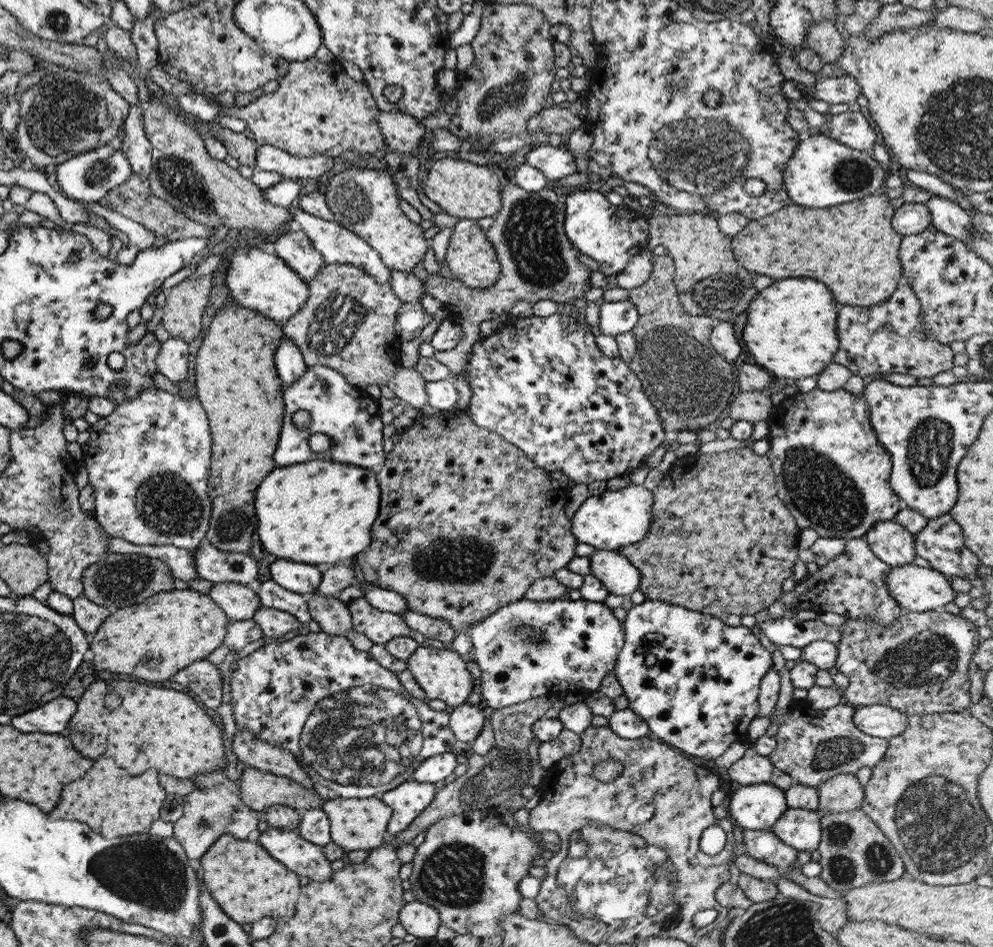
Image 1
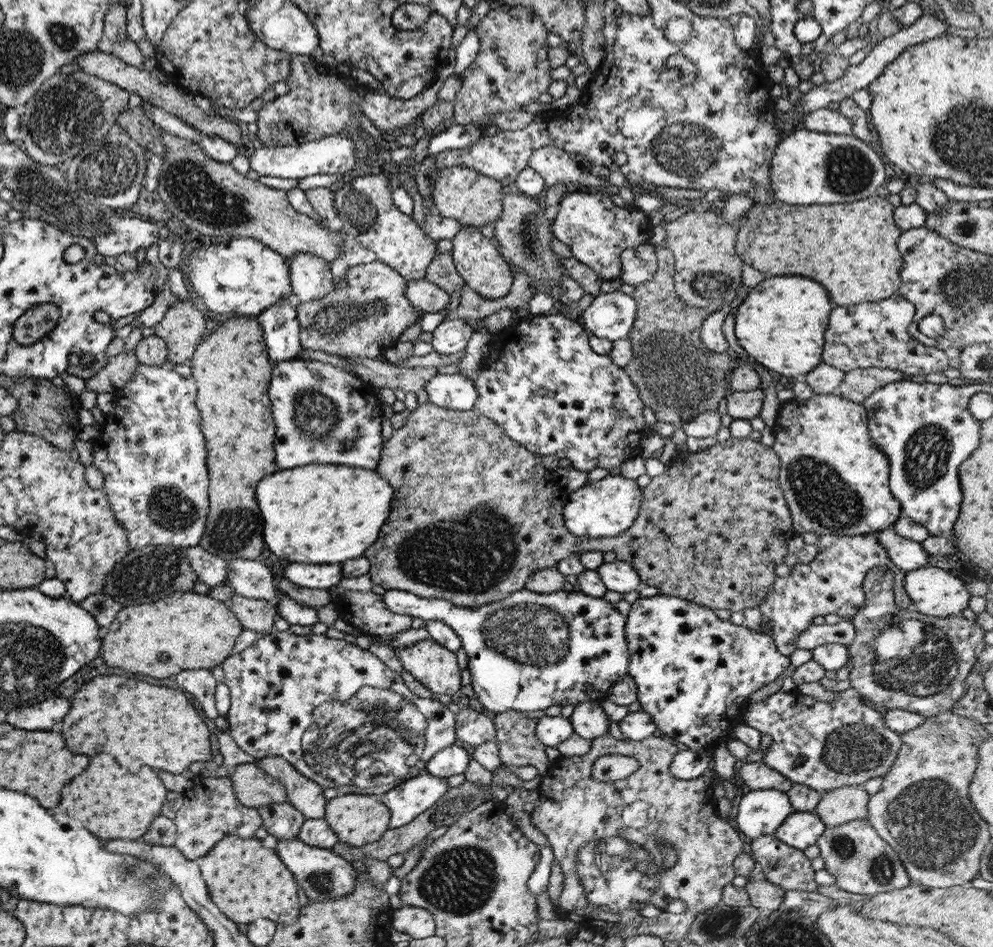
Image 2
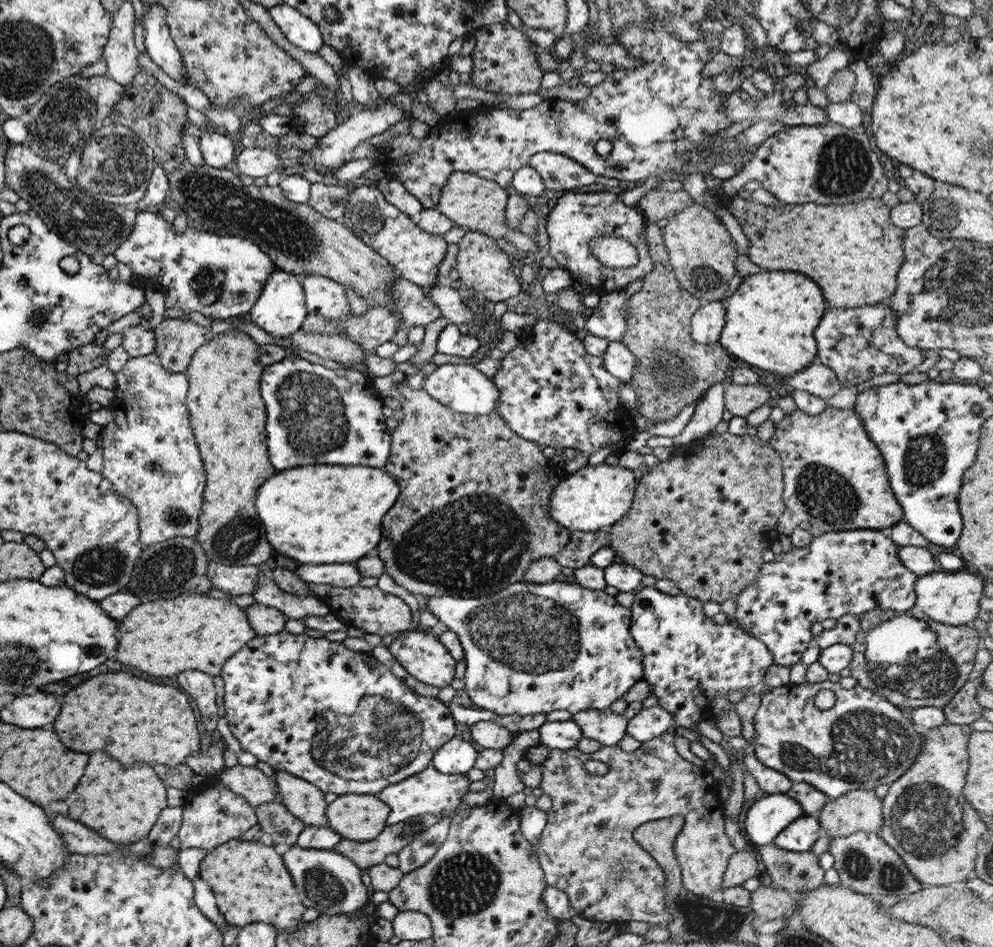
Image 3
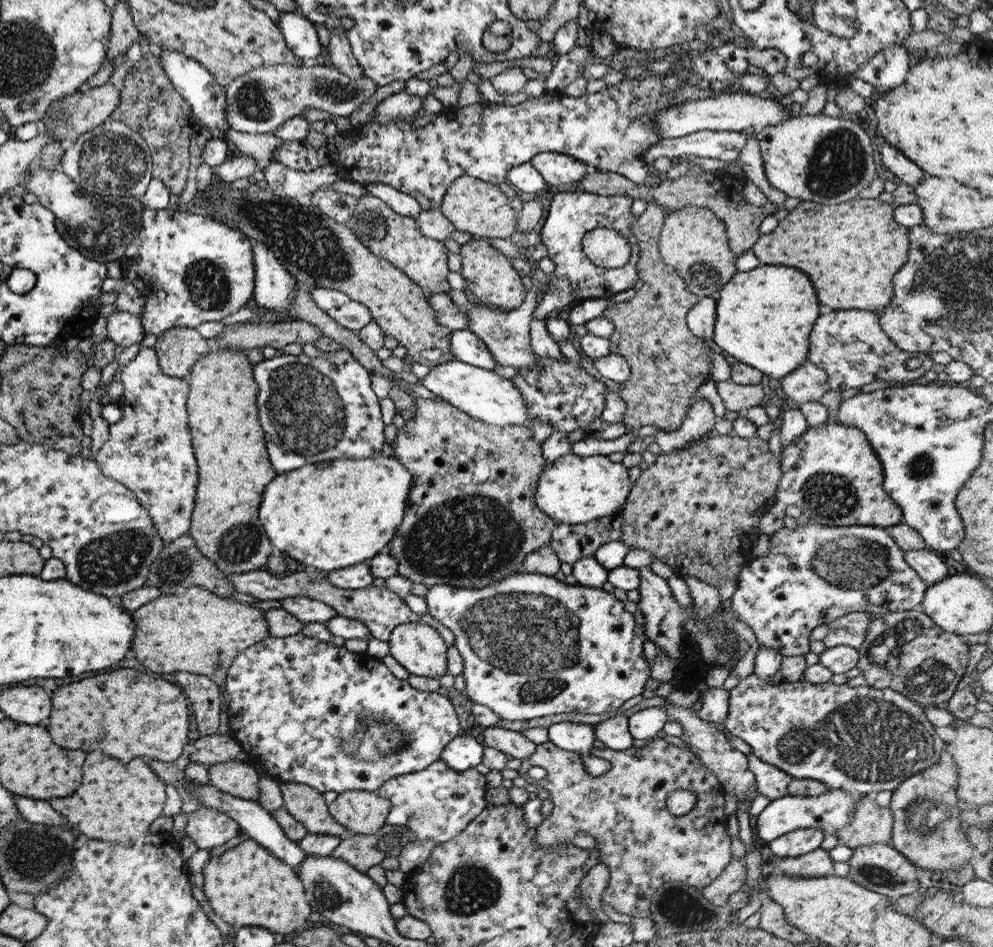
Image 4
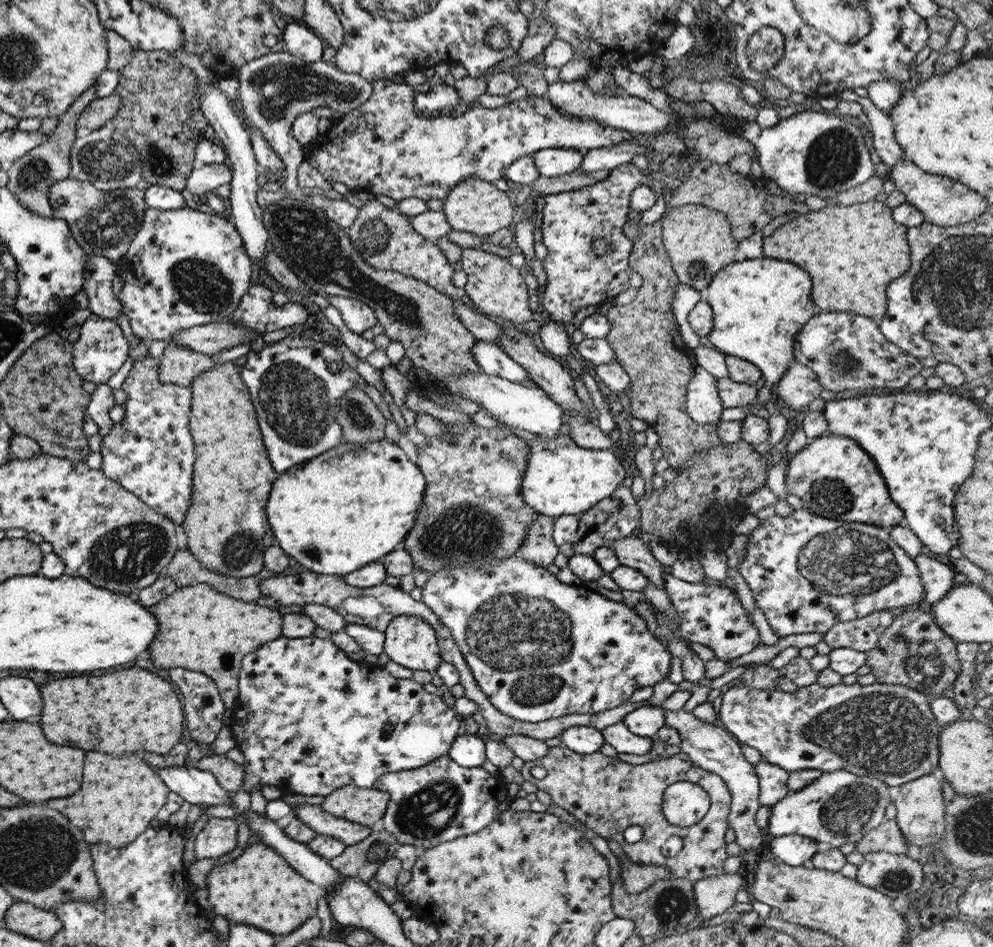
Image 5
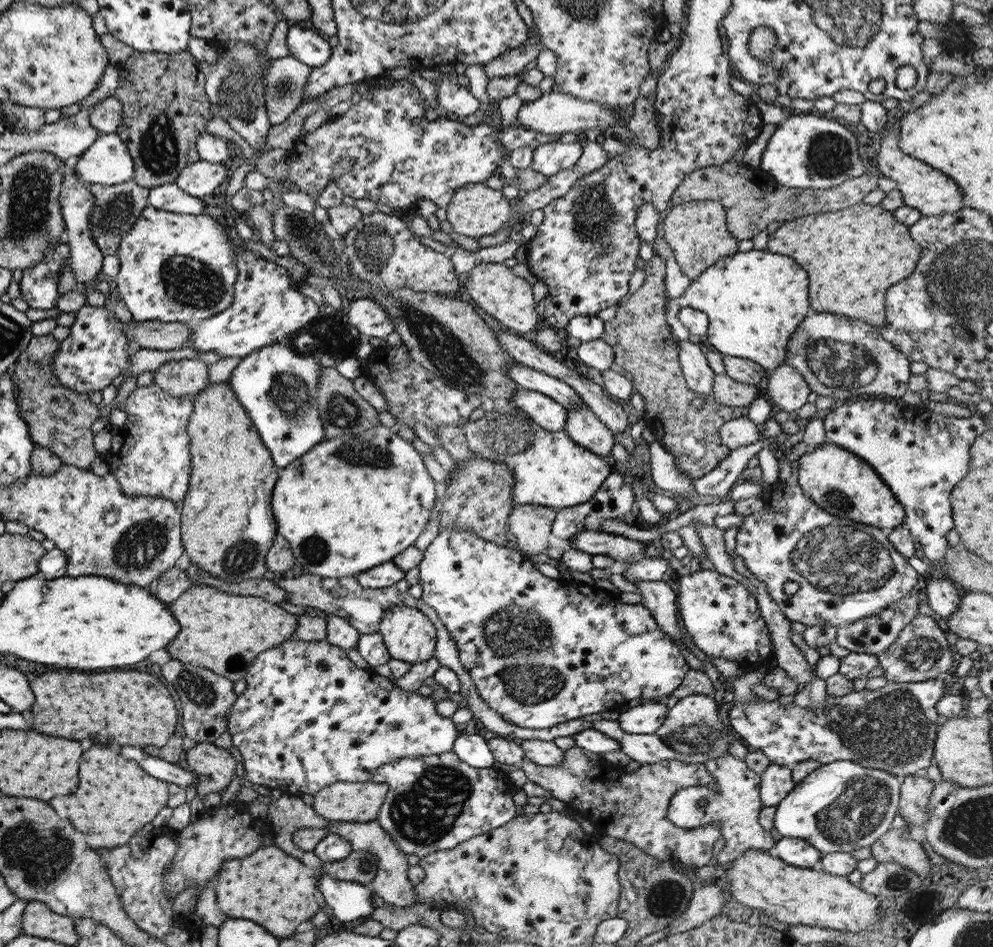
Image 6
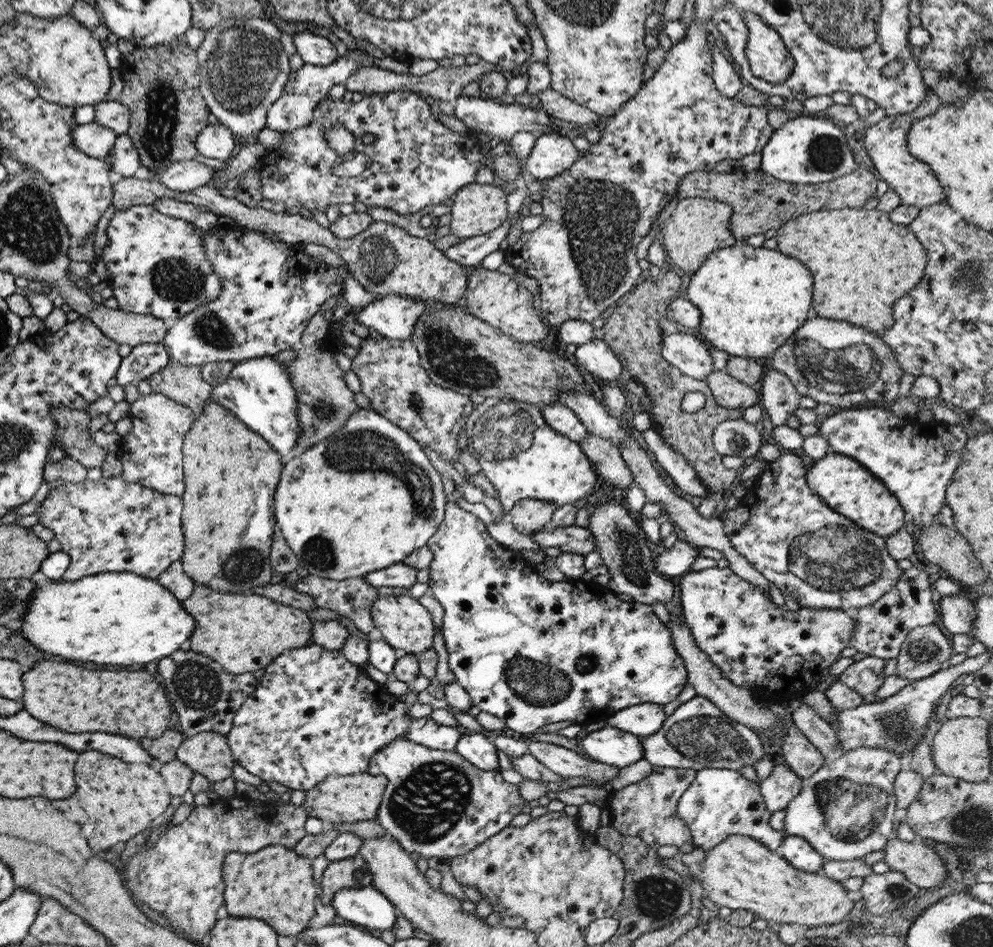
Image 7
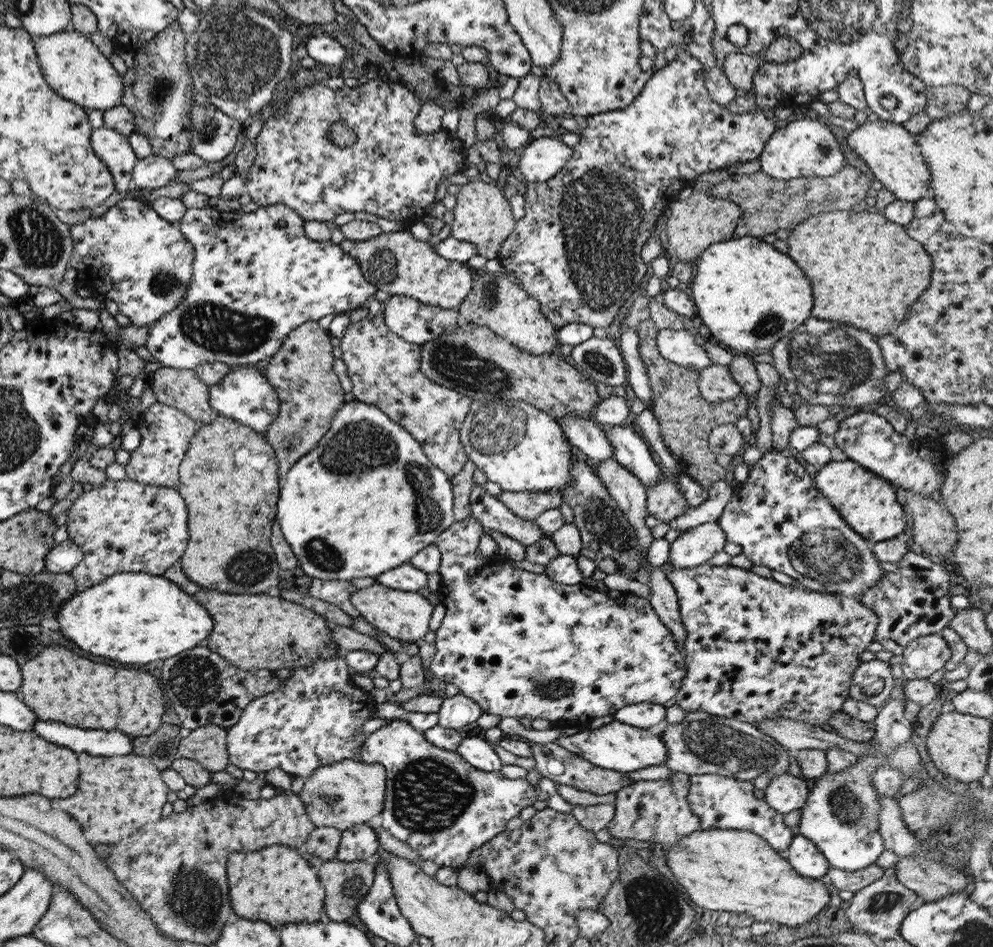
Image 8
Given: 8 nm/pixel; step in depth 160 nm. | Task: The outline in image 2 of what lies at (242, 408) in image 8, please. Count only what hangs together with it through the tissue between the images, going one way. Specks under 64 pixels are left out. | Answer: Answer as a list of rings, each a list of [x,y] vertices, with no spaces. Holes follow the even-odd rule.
[[[295,358],[271,366],[267,394],[275,418],[273,448],[277,468],[323,462],[374,470],[383,447],[380,435],[383,405],[375,388],[347,369],[317,360]],[[313,374],[324,377],[317,379]],[[341,442],[351,442],[349,450],[344,450]]]

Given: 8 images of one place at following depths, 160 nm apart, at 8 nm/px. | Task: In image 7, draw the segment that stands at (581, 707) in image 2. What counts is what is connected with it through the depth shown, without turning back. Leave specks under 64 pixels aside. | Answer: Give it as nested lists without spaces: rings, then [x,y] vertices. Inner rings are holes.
[[[697,694],[681,703],[653,734],[642,737],[640,743],[643,758],[653,767],[684,768],[696,772],[702,768],[738,771],[745,764],[753,766],[758,760],[769,758],[763,754],[763,746],[753,731],[724,715],[711,701]]]

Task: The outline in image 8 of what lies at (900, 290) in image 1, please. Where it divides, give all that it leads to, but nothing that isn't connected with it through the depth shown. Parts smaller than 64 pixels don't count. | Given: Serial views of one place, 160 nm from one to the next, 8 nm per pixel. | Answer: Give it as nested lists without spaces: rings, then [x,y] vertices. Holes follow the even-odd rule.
[[[810,316],[795,330],[774,342],[767,351],[771,355],[772,366],[778,376],[785,378],[789,388],[796,390],[799,396],[811,405],[858,408],[867,404],[882,403],[883,396],[887,394],[887,388],[883,382],[883,377],[887,373],[886,366],[875,337],[851,325],[839,321],[815,320],[815,317]]]

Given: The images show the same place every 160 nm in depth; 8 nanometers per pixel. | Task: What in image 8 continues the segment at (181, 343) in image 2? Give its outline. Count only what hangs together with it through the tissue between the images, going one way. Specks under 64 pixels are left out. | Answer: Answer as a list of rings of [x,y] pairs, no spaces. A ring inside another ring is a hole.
[[[159,367],[149,376],[149,388],[155,397],[156,402],[178,408],[179,412],[195,420],[199,425],[211,424],[217,414],[208,402],[208,386],[201,383],[196,377],[193,369],[173,369],[169,367]]]

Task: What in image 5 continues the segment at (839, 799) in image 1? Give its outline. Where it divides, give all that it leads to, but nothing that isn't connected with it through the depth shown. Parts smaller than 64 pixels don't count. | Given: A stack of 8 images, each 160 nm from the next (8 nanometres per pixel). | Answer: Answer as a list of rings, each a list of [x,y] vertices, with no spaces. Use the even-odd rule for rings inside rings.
[[[885,819],[875,828],[866,832],[854,842],[854,850],[859,854],[868,852],[886,852],[889,854],[905,854],[907,844],[895,820]]]

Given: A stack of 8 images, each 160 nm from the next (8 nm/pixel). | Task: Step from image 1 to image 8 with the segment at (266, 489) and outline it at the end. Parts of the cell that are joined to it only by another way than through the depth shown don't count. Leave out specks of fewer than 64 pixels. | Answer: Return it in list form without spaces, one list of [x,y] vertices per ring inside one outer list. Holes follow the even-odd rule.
[[[353,400],[345,402],[343,407],[335,413],[329,429],[319,440],[319,444],[301,456],[283,477],[283,484],[279,488],[277,500],[277,514],[275,520],[281,528],[281,534],[293,550],[299,568],[309,577],[321,580],[351,580],[352,578],[376,577],[382,572],[387,572],[400,564],[409,562],[409,559],[422,548],[431,545],[441,533],[445,532],[454,522],[452,513],[452,486],[450,478],[443,474],[437,467],[431,465],[422,454],[418,442],[405,429],[389,420],[380,409],[371,404],[364,404]]]

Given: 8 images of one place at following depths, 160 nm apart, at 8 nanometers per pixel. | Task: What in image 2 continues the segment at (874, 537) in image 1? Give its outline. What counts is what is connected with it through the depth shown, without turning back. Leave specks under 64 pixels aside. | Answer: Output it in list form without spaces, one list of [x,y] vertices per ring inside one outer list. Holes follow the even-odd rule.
[[[892,530],[879,531],[876,539],[885,549],[889,560],[903,572],[909,572],[927,564],[926,552],[915,541],[901,538]]]

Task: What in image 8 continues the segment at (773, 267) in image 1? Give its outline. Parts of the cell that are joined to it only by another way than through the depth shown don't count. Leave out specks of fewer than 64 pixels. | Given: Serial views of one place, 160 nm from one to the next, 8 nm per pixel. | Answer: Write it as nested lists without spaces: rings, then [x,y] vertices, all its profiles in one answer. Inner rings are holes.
[[[829,211],[815,216],[810,216],[796,224],[786,239],[787,254],[797,263],[804,275],[809,278],[811,285],[811,294],[813,295],[813,304],[815,310],[811,308],[811,316],[819,318],[819,320],[837,320],[839,322],[851,325],[853,328],[868,332],[873,337],[891,332],[905,318],[908,306],[927,288],[930,281],[931,259],[927,251],[917,242],[913,240],[906,232],[905,227],[895,224],[887,220],[882,212],[876,211],[871,213],[868,211],[853,212],[853,211]]]

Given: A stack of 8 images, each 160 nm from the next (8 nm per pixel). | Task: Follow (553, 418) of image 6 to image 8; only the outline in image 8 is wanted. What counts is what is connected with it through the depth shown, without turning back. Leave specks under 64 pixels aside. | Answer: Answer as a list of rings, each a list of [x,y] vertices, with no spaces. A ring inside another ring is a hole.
[[[563,416],[557,423],[568,444],[590,463],[603,462],[613,458],[613,449],[603,434],[602,428],[591,422],[590,418]]]

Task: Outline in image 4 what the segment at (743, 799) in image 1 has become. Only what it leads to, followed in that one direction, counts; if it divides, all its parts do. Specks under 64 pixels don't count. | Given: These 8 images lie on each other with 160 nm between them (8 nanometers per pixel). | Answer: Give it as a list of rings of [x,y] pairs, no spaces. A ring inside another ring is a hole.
[[[828,788],[819,796],[785,795],[770,800],[767,806],[756,816],[755,830],[761,840],[770,841],[786,832],[802,828],[818,828],[825,835],[833,835],[852,817],[856,800],[863,795],[845,792],[840,788]]]

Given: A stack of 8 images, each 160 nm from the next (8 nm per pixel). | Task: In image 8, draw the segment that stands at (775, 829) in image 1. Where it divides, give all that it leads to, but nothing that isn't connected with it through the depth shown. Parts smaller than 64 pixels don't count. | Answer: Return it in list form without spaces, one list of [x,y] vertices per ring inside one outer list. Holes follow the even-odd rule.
[[[795,835],[785,850],[787,863],[800,876],[809,879],[819,879],[830,868],[828,860],[804,836]]]

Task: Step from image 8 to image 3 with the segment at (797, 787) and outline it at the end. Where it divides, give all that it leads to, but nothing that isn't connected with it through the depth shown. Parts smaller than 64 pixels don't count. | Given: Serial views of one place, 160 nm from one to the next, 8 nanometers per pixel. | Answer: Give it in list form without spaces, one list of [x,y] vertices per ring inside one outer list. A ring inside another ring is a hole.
[[[748,743],[743,750],[744,753],[740,757],[740,764],[743,766],[743,770],[753,777],[757,786],[765,794],[779,793],[785,795],[787,790],[791,788],[792,780],[772,768],[763,766],[754,757],[753,749]]]

